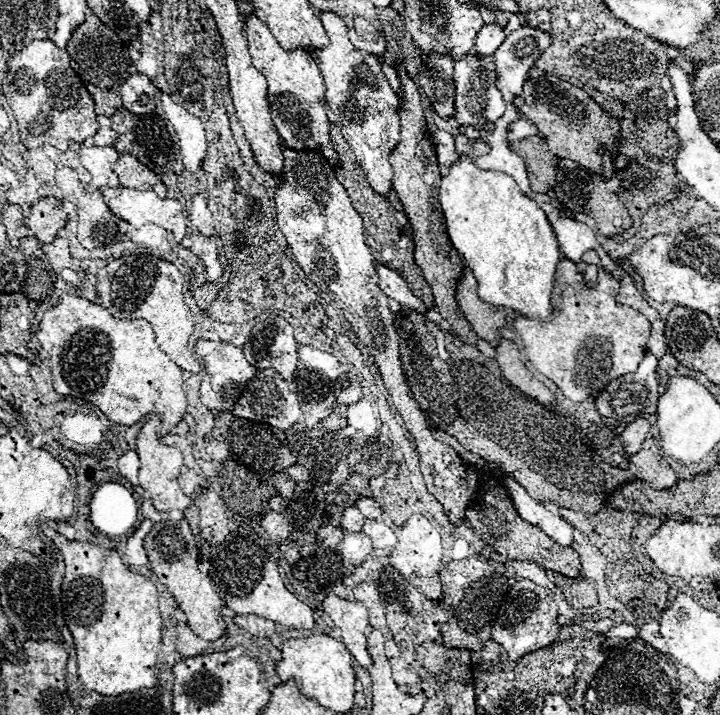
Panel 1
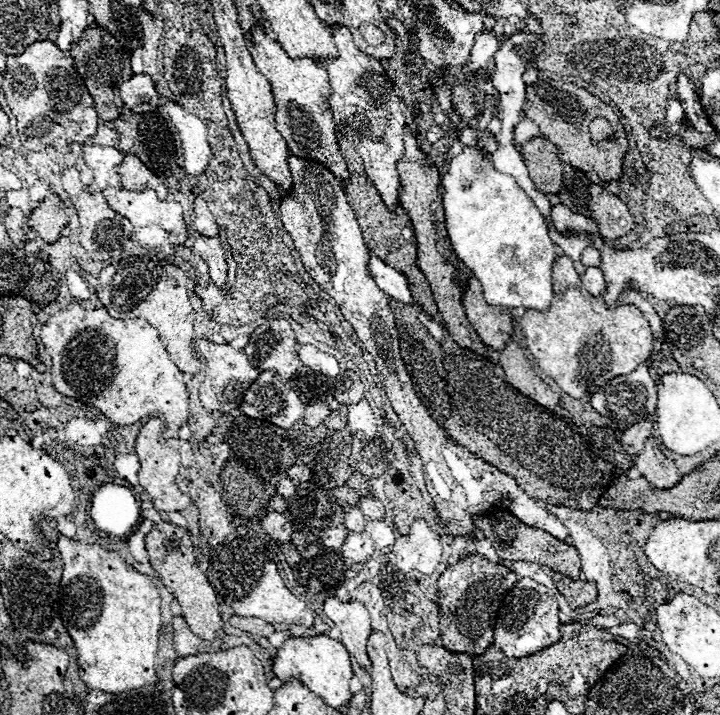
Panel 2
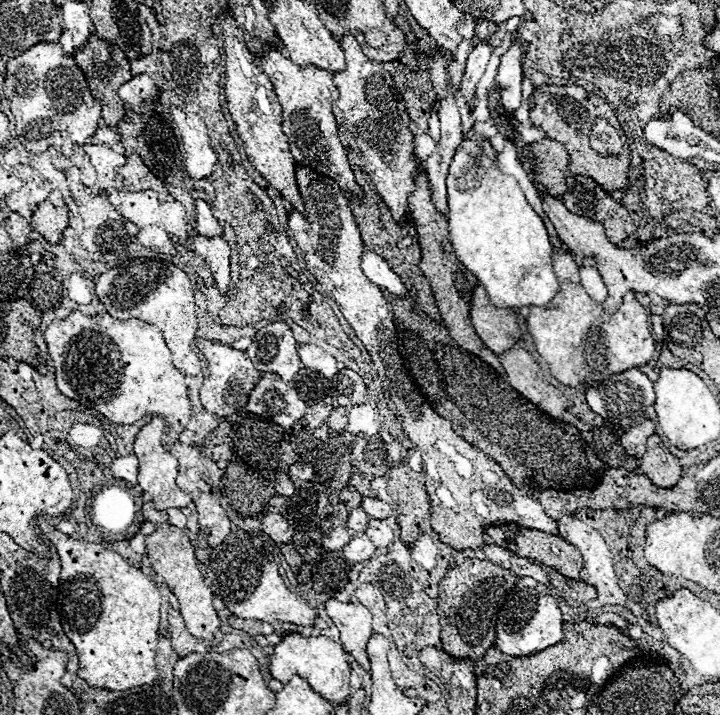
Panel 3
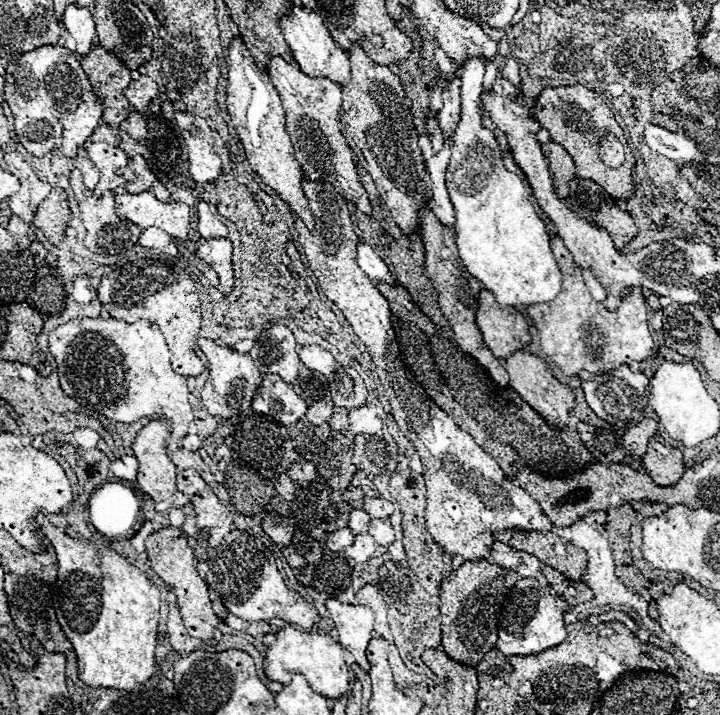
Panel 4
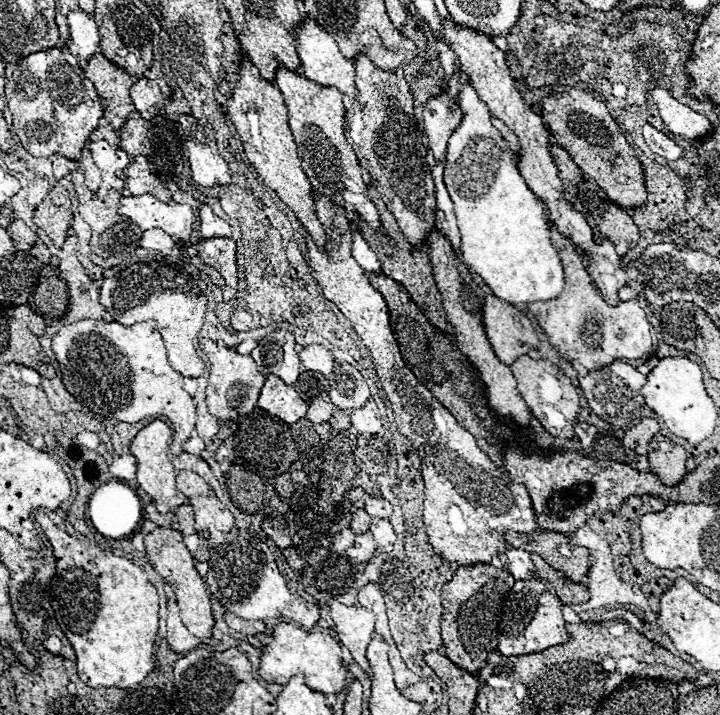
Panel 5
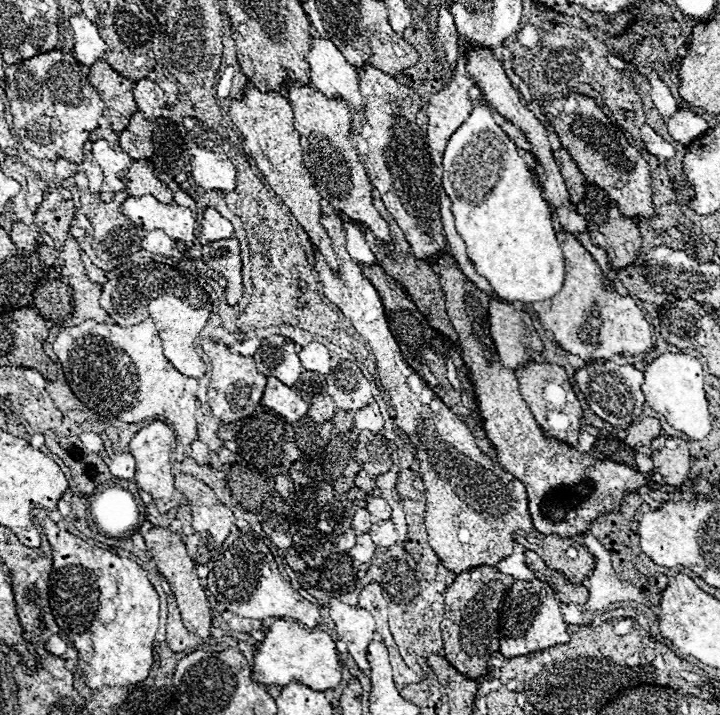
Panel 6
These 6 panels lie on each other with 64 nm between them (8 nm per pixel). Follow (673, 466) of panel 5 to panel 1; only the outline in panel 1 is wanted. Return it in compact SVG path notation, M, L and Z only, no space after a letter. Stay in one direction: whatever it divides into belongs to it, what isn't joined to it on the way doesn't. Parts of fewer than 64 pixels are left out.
M648 438L642 444L642 450L630 456L630 462L638 470L636 476L658 490L670 488L678 482L678 474L672 470L672 466L660 454L660 446L658 446L656 438Z

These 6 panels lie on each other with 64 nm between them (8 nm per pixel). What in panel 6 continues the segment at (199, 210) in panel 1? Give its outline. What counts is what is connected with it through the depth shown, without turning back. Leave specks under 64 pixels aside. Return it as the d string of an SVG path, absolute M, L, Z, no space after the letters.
M206 208L204 218L202 218L202 240L212 242L216 238L232 238L234 236L234 226L230 220L220 216L214 208Z

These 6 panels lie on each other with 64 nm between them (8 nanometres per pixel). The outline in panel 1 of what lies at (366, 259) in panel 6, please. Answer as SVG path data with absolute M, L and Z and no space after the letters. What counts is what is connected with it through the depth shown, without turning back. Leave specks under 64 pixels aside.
M376 262L376 274L378 274L378 286L384 290L384 294L392 300L396 300L398 304L410 308L410 310L418 310L420 314L426 314L426 308L424 304L410 292L410 288L406 286L404 278L394 272L392 268L386 268L384 264Z

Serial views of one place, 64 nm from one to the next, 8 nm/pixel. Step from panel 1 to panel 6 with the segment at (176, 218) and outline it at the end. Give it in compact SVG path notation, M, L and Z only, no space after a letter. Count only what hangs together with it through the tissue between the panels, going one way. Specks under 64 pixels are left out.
M152 194L134 198L130 196L122 206L122 214L128 216L142 230L164 230L170 238L194 246L194 214L186 206L162 204Z

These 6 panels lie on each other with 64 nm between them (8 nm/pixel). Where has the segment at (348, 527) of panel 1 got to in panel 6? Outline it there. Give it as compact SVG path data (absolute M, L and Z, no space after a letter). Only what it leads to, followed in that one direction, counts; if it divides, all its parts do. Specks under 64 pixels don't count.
M358 508L356 514L354 514L354 520L352 520L352 528L354 528L356 534L364 534L364 532L370 530L372 522L374 522L374 520L372 520L372 516L368 514L368 510L366 510L366 508Z

